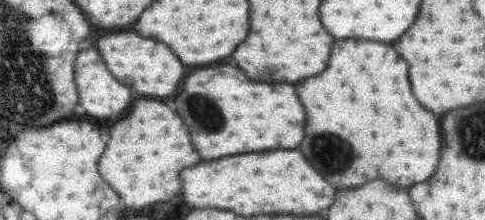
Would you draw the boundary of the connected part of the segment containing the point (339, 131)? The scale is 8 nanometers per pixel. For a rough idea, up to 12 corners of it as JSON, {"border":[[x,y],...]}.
{"border":[[337,41],[297,83],[337,189],[435,173],[439,117],[391,45]]}

